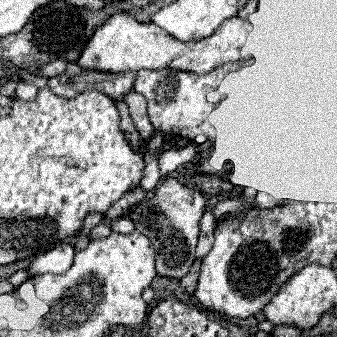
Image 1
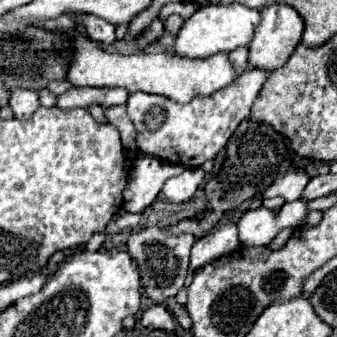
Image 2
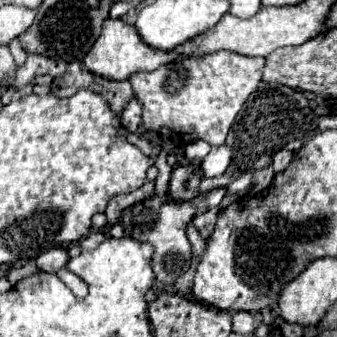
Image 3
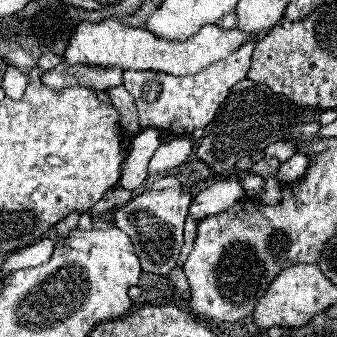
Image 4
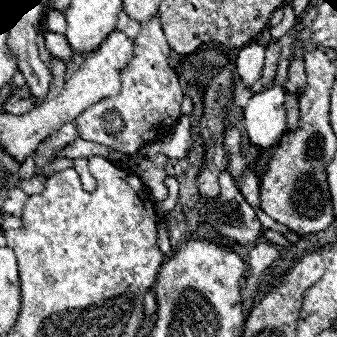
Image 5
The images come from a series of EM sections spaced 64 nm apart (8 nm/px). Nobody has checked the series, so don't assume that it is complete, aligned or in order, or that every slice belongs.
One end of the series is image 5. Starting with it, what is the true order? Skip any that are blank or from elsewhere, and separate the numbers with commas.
5, 2, 4, 1, 3

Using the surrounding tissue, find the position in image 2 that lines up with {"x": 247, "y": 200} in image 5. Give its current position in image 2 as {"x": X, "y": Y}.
{"x": 187, "y": 271}

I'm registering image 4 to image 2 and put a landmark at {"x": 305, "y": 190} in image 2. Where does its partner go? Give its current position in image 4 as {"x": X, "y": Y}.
{"x": 301, "y": 145}

